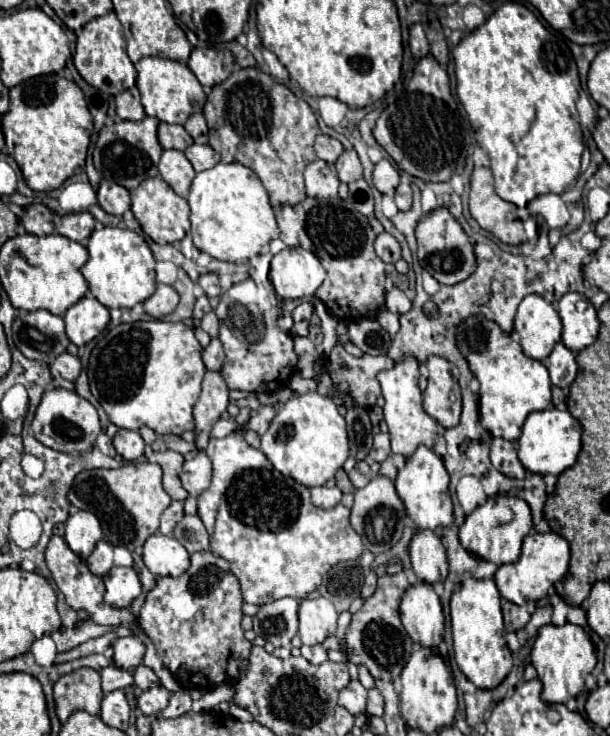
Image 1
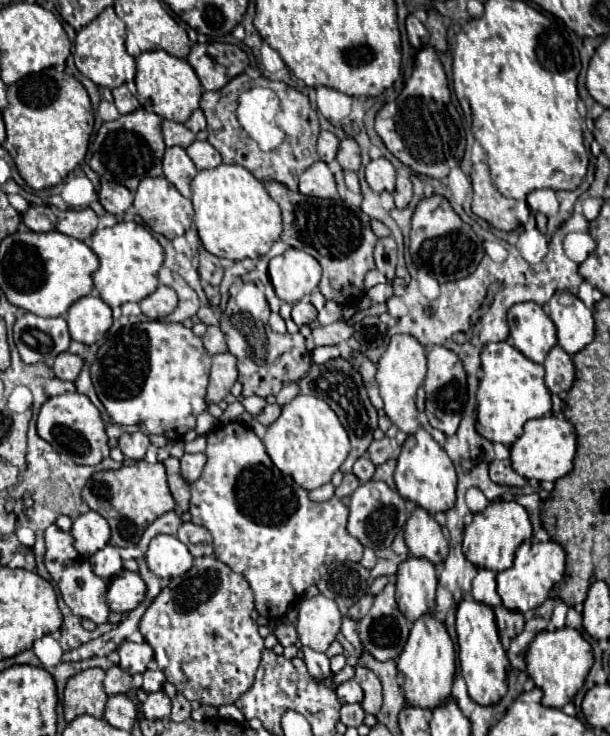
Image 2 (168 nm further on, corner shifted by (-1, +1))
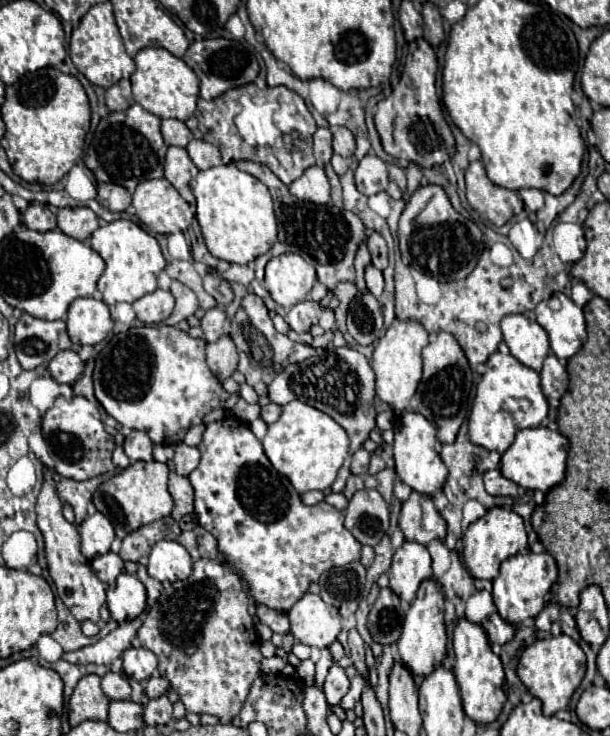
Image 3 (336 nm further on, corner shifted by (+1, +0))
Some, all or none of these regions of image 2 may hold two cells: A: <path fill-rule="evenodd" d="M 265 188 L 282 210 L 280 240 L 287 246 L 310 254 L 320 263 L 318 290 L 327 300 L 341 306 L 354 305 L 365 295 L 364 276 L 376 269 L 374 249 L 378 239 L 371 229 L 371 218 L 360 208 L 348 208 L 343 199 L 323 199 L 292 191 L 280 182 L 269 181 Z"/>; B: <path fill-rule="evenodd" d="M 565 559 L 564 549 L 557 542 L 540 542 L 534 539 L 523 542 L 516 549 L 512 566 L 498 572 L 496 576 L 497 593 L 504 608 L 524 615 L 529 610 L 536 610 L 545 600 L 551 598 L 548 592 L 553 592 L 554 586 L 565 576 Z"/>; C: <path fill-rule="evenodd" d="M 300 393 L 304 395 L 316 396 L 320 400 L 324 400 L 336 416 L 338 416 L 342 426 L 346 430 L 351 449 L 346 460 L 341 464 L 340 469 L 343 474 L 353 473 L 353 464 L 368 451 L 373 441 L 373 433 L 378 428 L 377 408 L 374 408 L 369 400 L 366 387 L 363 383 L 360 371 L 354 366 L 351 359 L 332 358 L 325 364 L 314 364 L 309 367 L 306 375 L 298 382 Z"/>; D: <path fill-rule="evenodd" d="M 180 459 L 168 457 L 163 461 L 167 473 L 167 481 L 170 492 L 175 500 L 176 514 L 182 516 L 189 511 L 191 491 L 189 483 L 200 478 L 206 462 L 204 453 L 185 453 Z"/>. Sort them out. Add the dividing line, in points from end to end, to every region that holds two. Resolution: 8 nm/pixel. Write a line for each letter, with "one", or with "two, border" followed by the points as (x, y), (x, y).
A: one
B: one
C: one
D: two, border (179, 459), (179, 473), (189, 482)

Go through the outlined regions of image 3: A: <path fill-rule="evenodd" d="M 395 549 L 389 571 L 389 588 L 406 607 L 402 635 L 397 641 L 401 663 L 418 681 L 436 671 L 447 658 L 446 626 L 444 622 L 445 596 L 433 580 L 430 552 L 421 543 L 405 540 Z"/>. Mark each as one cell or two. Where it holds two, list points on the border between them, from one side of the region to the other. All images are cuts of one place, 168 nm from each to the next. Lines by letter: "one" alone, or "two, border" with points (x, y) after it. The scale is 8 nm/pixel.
A: two, border (432, 578), (424, 580), (419, 585), (413, 600), (406, 607)

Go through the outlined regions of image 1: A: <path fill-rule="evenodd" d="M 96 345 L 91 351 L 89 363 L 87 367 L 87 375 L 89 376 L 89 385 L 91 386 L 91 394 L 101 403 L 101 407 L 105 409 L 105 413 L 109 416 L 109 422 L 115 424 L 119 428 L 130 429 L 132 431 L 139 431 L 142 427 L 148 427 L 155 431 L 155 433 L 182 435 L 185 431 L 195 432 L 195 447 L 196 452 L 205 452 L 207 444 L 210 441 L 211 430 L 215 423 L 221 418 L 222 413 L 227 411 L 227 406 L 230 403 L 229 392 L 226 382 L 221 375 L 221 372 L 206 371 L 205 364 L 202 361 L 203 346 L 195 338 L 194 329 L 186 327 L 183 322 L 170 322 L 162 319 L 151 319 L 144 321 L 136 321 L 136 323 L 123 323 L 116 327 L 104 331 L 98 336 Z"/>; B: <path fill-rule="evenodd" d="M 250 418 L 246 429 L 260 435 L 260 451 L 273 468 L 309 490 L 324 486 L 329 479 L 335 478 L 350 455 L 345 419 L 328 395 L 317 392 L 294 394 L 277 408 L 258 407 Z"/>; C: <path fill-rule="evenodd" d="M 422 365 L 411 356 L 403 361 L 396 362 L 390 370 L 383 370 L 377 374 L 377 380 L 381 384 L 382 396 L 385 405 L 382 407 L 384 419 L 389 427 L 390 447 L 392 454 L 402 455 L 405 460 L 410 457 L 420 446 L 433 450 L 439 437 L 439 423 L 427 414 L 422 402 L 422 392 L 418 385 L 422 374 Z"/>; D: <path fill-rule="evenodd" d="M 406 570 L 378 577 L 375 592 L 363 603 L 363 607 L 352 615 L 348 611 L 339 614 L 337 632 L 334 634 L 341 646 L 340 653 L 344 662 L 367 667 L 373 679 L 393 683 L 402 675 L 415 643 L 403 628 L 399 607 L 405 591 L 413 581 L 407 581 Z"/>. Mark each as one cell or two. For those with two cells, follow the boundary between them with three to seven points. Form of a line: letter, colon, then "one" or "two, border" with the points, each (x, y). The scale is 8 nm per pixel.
A: two, border (206, 371), (200, 384), (200, 393), (192, 407), (191, 414), (194, 429)
B: two, border (277, 408), (268, 427), (260, 436)
C: one
D: two, border (352, 615), (343, 636), (343, 648)

